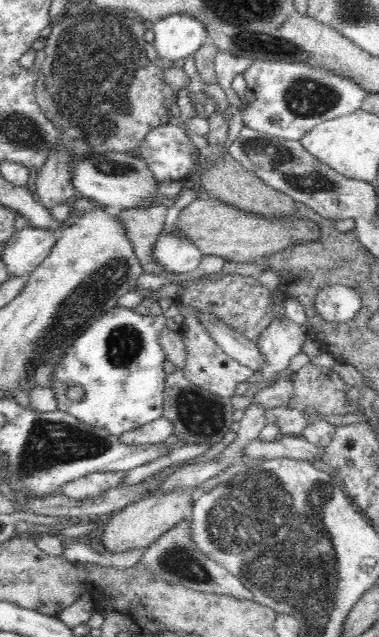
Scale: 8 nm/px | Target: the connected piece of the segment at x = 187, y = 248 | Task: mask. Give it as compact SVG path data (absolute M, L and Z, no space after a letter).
M175 231L158 236L151 257L168 274L180 275L194 271L201 263L203 253L189 240Z

